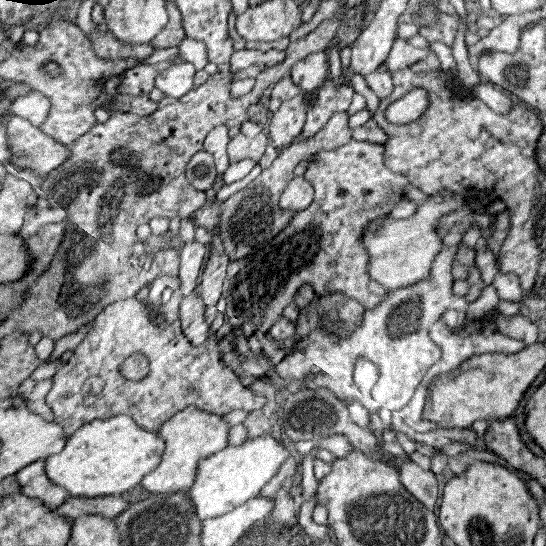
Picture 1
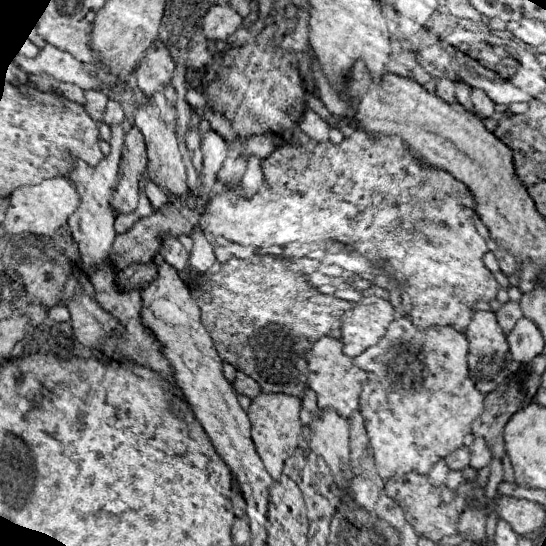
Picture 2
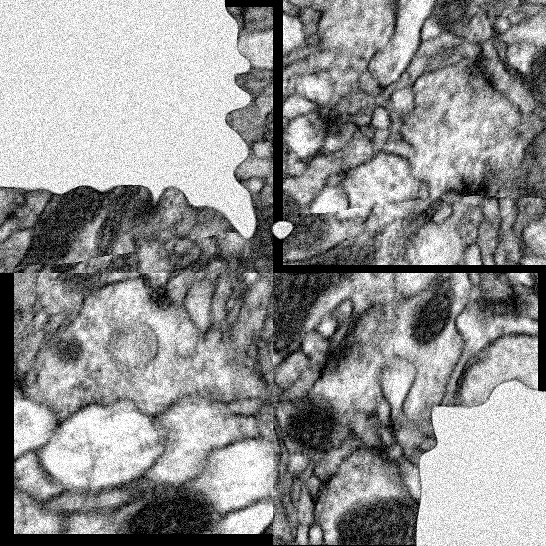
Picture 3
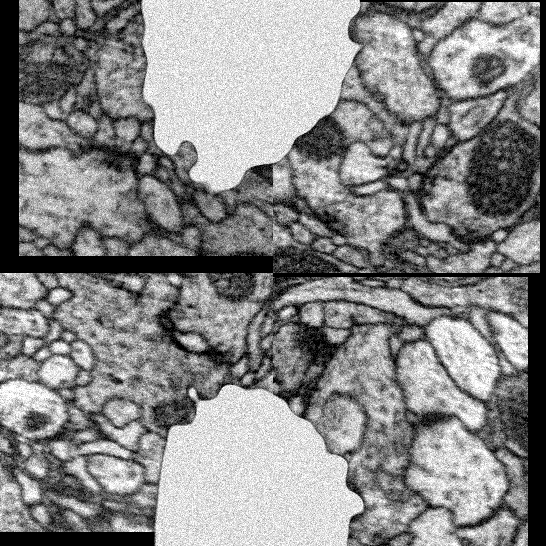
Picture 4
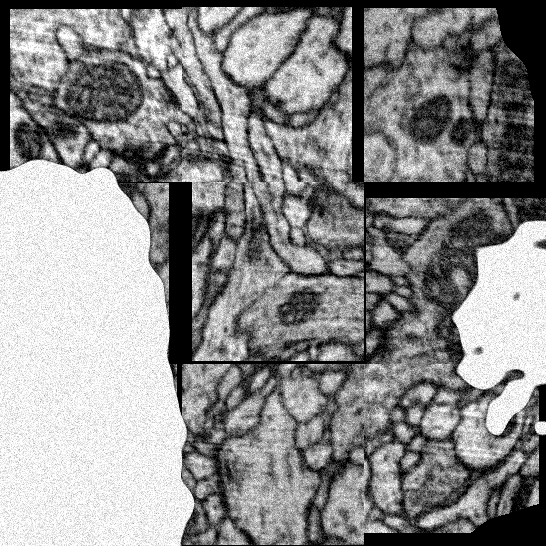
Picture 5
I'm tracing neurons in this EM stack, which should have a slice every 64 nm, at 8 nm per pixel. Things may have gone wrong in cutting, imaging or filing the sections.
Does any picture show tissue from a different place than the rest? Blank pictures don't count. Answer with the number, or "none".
2

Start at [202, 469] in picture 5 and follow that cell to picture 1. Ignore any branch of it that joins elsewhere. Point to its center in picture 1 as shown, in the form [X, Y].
[381, 83]

